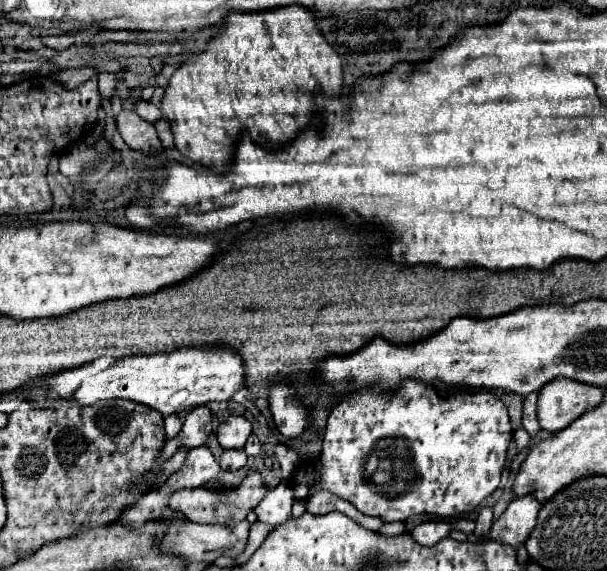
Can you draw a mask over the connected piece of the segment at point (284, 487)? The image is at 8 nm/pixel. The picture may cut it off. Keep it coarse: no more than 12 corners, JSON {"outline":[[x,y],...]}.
{"outline":[[285,481],[256,506],[259,521],[280,525],[292,517],[293,488]]}

